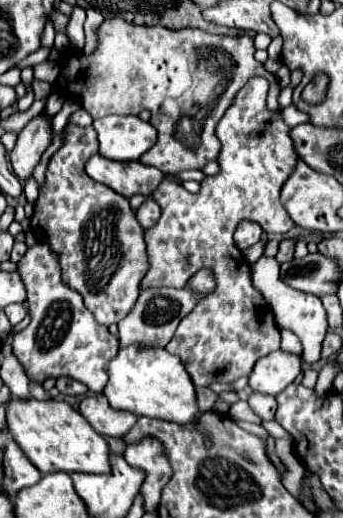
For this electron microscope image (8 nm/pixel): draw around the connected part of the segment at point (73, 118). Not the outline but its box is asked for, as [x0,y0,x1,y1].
[68,108,93,127]

